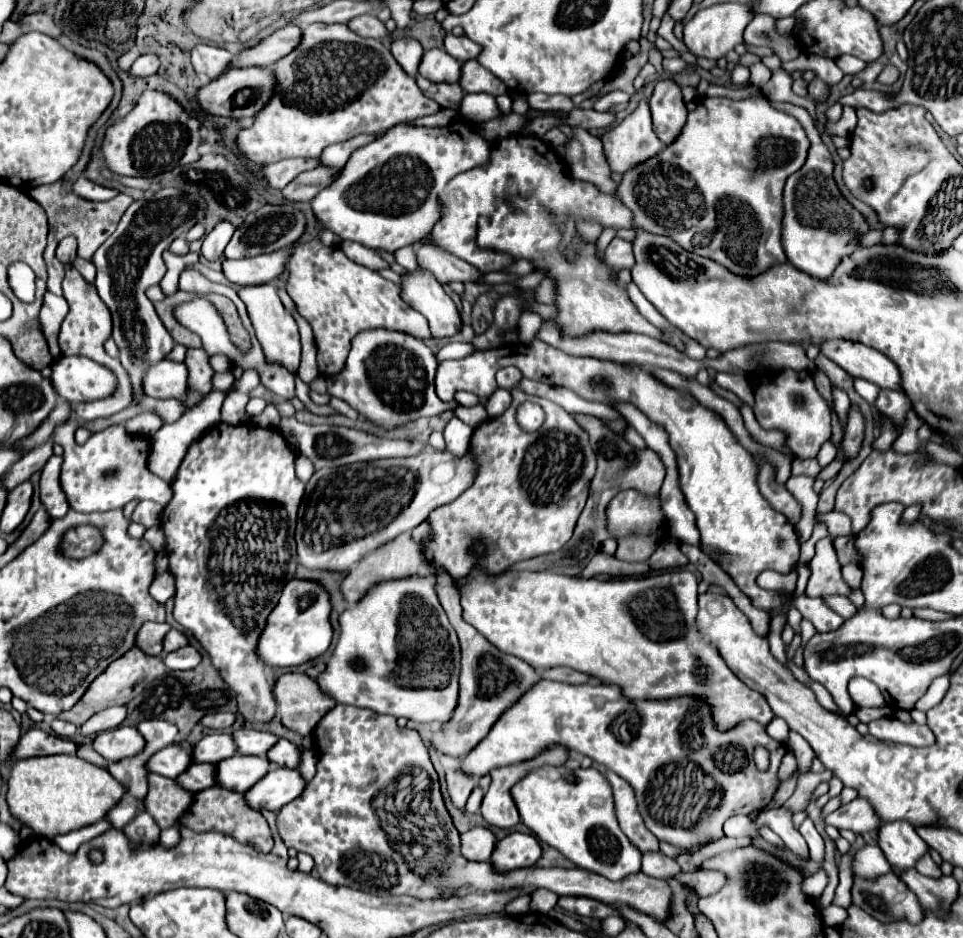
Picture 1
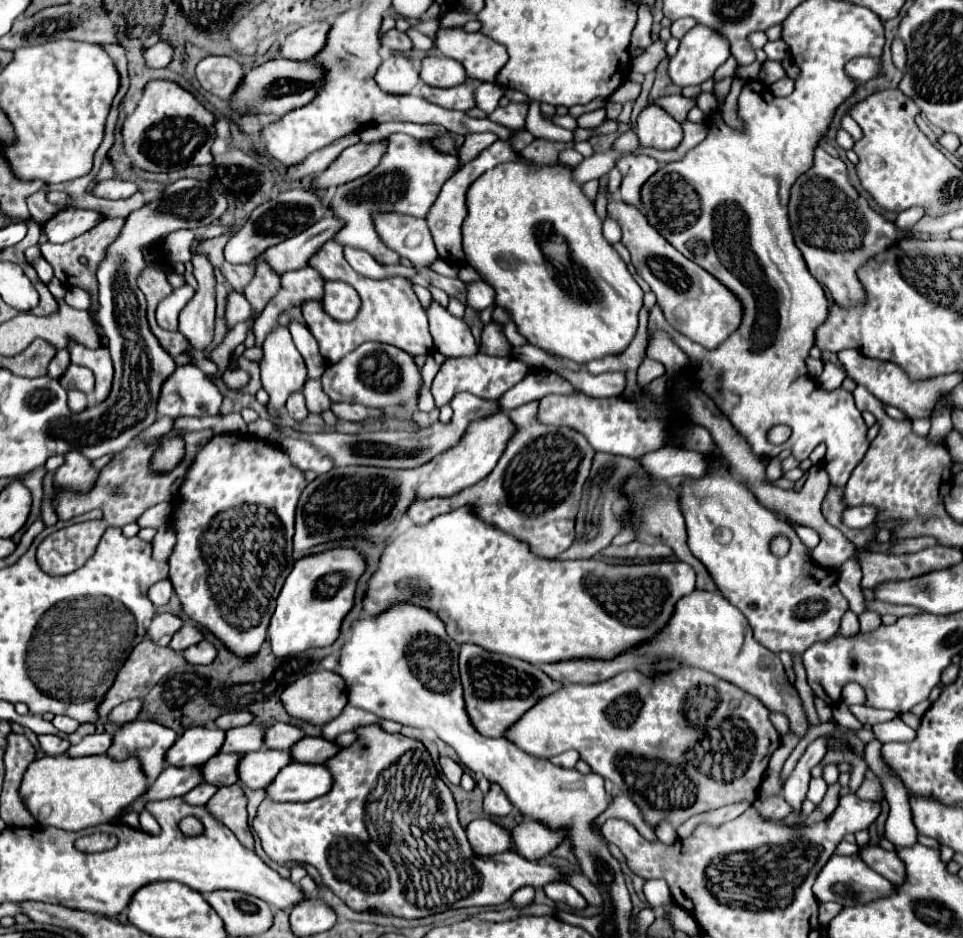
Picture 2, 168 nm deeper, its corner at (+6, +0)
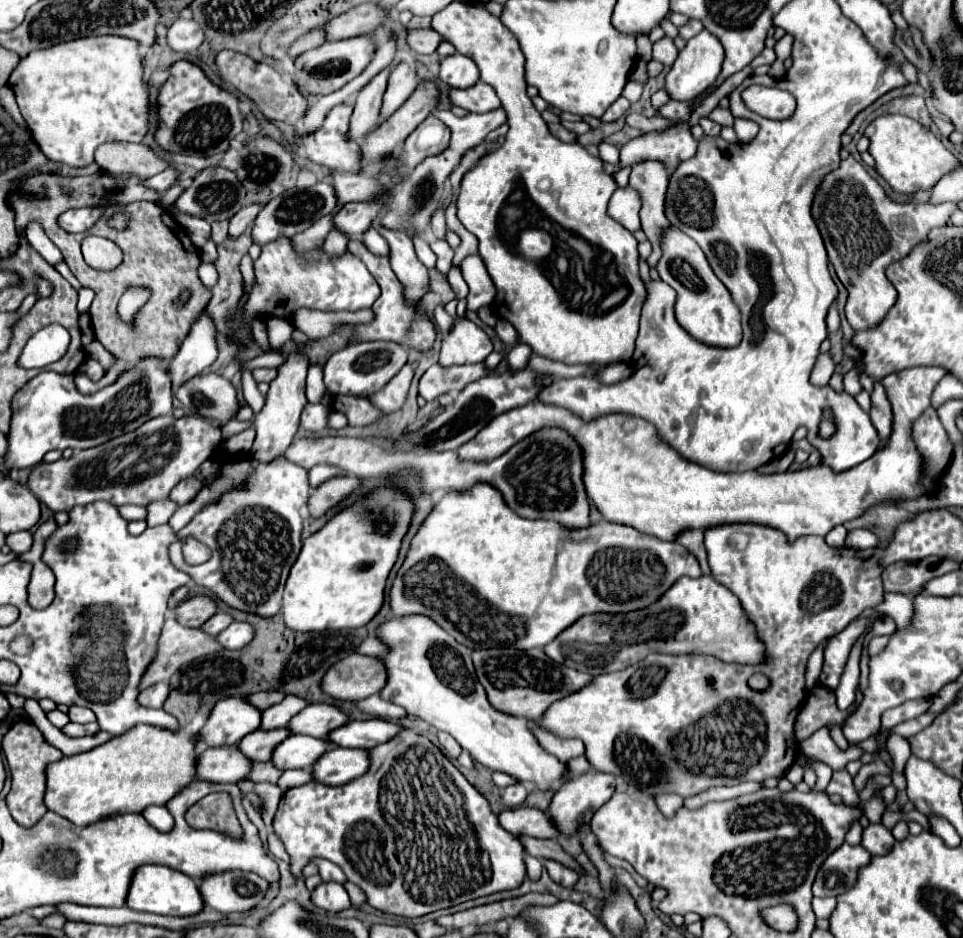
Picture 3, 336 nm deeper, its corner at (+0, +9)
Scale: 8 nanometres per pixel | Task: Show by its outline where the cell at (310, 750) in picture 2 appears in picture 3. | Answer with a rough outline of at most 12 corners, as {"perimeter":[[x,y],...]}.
{"perimeter":[[385,720],[347,722],[327,740],[341,748],[373,748],[399,732]]}

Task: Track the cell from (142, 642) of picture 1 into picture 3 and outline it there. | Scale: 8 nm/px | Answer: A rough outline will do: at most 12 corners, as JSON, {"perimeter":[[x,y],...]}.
{"perimeter":[[193,596],[175,608],[179,624],[199,628],[217,612],[207,596]]}

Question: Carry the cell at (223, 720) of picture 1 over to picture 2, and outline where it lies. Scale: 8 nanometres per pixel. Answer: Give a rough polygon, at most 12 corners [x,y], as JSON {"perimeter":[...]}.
{"perimeter":[[249,711],[229,713],[215,721],[219,729],[241,727],[253,721]]}

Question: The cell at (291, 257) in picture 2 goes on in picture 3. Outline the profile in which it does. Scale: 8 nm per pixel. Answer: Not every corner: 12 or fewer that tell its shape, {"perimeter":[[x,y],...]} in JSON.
{"perimeter":[[381,200],[343,204],[333,228],[361,236],[381,208]]}

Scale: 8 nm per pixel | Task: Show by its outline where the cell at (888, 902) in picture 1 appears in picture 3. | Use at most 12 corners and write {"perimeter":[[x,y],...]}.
{"perimeter":[[841,844],[817,872],[813,894],[839,896],[869,864],[863,846]]}

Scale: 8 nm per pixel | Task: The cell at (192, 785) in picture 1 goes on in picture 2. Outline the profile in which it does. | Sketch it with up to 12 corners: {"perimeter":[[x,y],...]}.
{"perimeter":[[217,753],[203,765],[207,783],[219,787],[239,781],[241,753]]}

